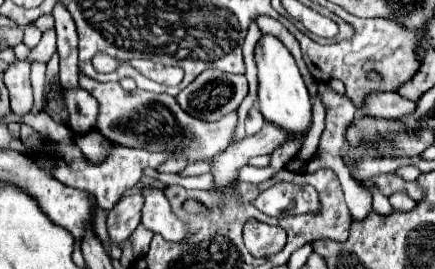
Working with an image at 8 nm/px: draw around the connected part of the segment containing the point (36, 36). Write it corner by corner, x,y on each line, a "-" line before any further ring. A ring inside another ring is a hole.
26,25
26,27
24,27
24,45
26,45
26,47
34,49
34,47
38,45
40,37
42,37
42,33
40,33
34,25

